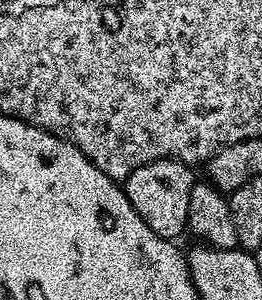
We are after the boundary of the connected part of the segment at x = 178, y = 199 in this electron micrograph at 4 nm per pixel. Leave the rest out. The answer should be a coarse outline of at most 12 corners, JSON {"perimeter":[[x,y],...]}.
{"perimeter":[[172,157],[135,167],[123,188],[155,231],[189,227],[195,176]]}

